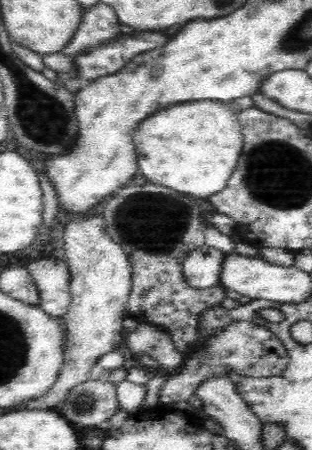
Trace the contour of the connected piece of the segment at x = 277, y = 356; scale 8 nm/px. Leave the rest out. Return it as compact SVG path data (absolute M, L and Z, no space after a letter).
M248 320L230 323L215 333L214 337L210 337L212 340L208 346L198 346L198 350L188 356L188 364L184 364L180 374L171 375L167 379L159 394L164 405L188 401L206 379L217 378L218 375L226 375L226 378L236 375L266 378L282 374L286 370L289 363L288 351L270 330Z

